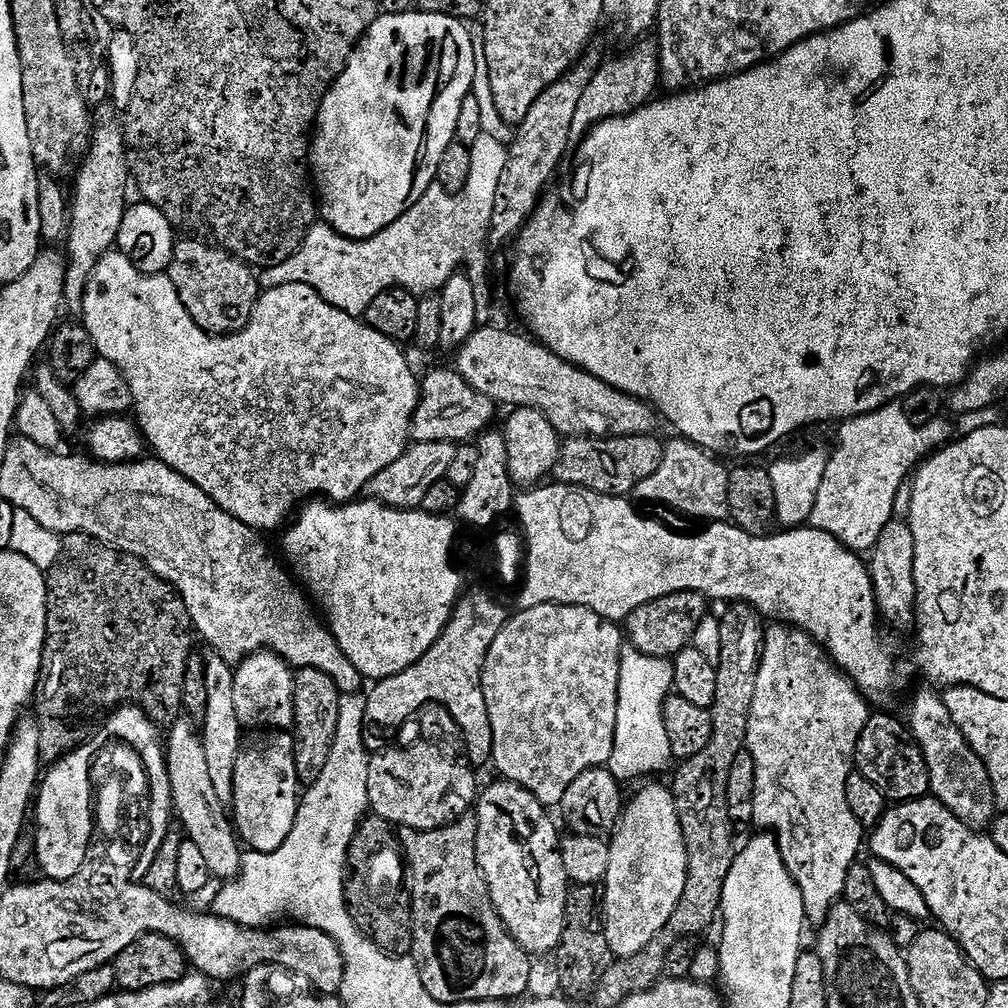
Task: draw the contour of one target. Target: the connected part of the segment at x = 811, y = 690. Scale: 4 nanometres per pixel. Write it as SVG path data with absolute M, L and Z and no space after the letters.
M779 622L765 631L746 745L754 758L756 775L752 824L775 835L786 870L790 870L802 894L804 918L809 925L824 924L832 907L841 903L847 875L852 864L857 863L860 843L866 840L866 829L854 818L850 802L846 802L846 782L854 770L858 738L870 715L867 703L864 693L805 632Z

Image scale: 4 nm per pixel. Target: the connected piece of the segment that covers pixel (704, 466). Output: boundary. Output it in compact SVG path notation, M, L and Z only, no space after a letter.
M683 438L675 439L665 443L661 466L650 478L637 485L635 499L649 500L652 504L665 504L684 516L693 516L696 520L704 520L703 522L727 521L730 517L729 469L723 468L720 465L723 463L706 449Z

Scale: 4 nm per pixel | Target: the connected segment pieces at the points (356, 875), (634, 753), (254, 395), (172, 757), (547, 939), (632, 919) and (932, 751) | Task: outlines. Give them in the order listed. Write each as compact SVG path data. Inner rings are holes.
M375 814L364 817L352 839L348 851L348 866L344 878L344 897L348 899L348 910L354 922L377 946L388 955L404 958L411 953L414 942L412 929L412 893L406 887L406 861L398 843L397 833L389 820Z
M625 646L620 651L620 677L618 678L618 722L614 730L614 750L612 756L608 760L606 767L612 771L614 778L621 782L627 780L636 780L639 776L652 776L655 772L664 772L668 768L668 763L673 763L674 757L670 750L670 734L666 734L666 722L664 721L664 703L667 702L670 693L674 688L674 676L676 672L667 659L660 659L658 657L648 657L644 653L640 653L638 649L631 646Z
M112 250L101 257L89 280L88 289L85 290L82 322L94 342L97 357L114 362L114 366L122 370L130 386L135 419L147 447L156 451L153 452L155 459L182 474L182 478L194 482L194 486L198 486L198 490L202 490L218 506L222 506L226 514L238 518L238 522L261 534L269 534L275 528L283 529L289 517L313 498L323 498L343 505L357 499L367 489L374 474L386 470L390 462L398 462L398 458L402 458L402 454L410 447L412 419L416 407L420 405L421 381L418 376L416 380L415 370L408 365L408 360L400 349L403 347L397 341L378 334L378 330L371 328L363 319L330 306L330 302L326 302L305 284L287 284L261 291L250 322L243 330L233 332L231 336L212 336L202 330L198 322L194 322L194 318L190 318L186 306L182 306L178 298L174 282L167 274L138 270L130 257L119 250Z
M188 718L177 720L167 729L166 736L168 736L166 759L175 815L184 823L183 831L187 839L192 840L194 846L198 846L198 850L202 850L206 866L210 866L213 877L220 882L235 880L240 875L242 841L230 819L229 809L214 791L210 769L206 762L204 737L198 731L197 725Z
M503 778L497 779L497 784L492 784L488 789L481 791L478 796L478 803L474 808L476 818L476 861L480 867L480 872L484 876L484 881L488 884L490 890L490 898L496 907L496 913L502 918L502 922L506 926L506 930L518 942L518 946L522 946L525 952L536 958L544 958L549 954L555 953L562 942L562 934L566 926L566 902L570 891L570 881L566 870L562 866L562 854L560 853L560 845L562 843L561 833L556 833L556 824L548 817L549 809L538 802L538 798L534 798L534 794L530 794L522 786L513 784L512 781Z
M652 784L633 800L631 797L608 849L610 870L602 881L604 933L613 957L623 958L646 950L654 942L686 890L688 851L671 787Z
M936 690L928 691L932 692L920 692L913 698L906 723L926 758L931 795L940 800L942 806L946 806L946 810L953 812L963 824L977 830L987 829L998 815L990 774L982 758L978 758L978 754L966 742L962 730L958 730L950 710L944 705L943 695Z

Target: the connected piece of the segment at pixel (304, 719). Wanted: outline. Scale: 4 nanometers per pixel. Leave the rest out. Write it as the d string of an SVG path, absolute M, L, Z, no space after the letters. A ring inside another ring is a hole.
M297 668L294 675L296 678L294 690L296 769L301 785L307 786L318 782L330 758L330 750L334 747L334 734L338 734L338 702L342 693L338 690L334 678L330 678L330 674L322 674L322 670Z

